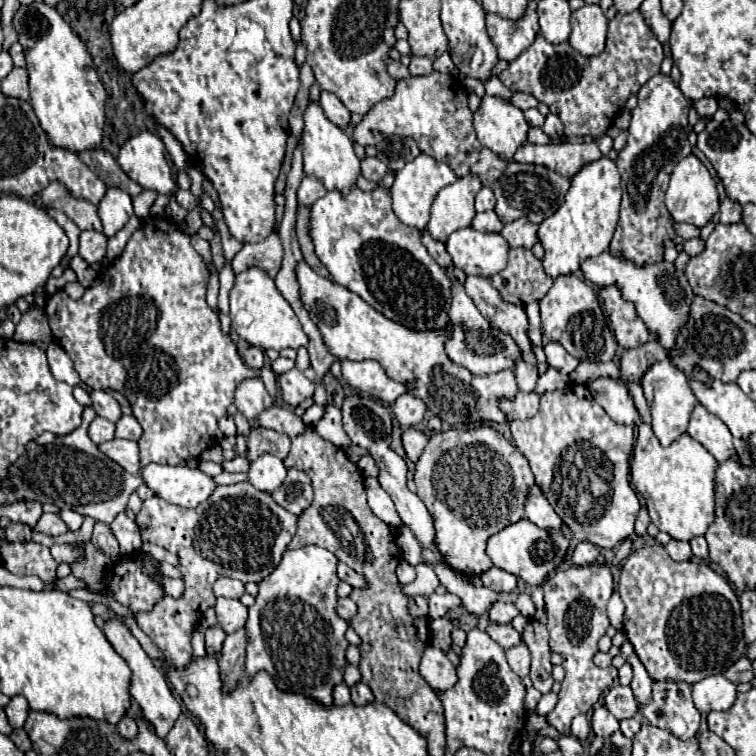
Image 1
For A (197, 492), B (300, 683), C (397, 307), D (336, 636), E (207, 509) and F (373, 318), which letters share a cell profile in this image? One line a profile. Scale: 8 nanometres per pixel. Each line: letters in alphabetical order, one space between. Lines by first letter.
A
B D
C
E
F

